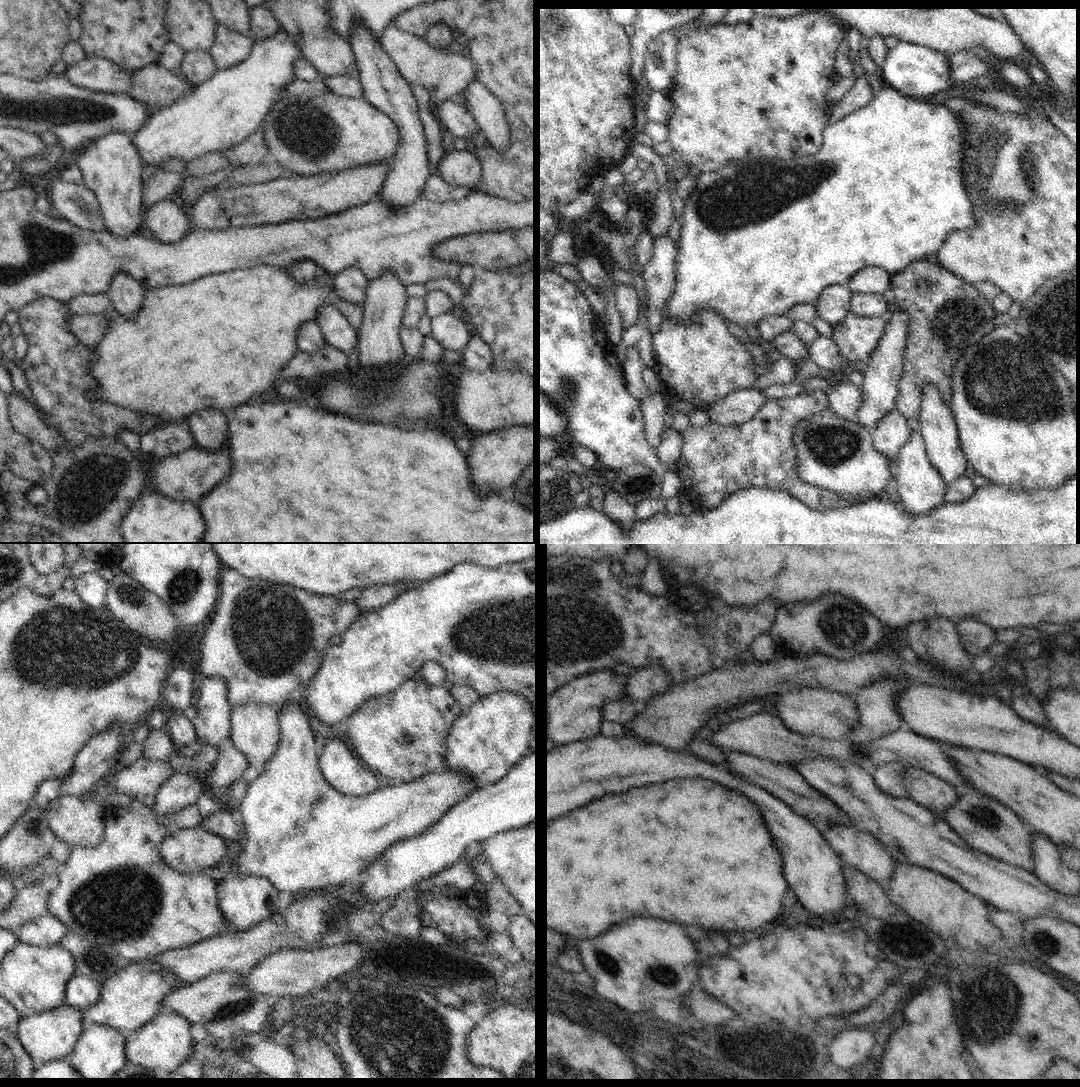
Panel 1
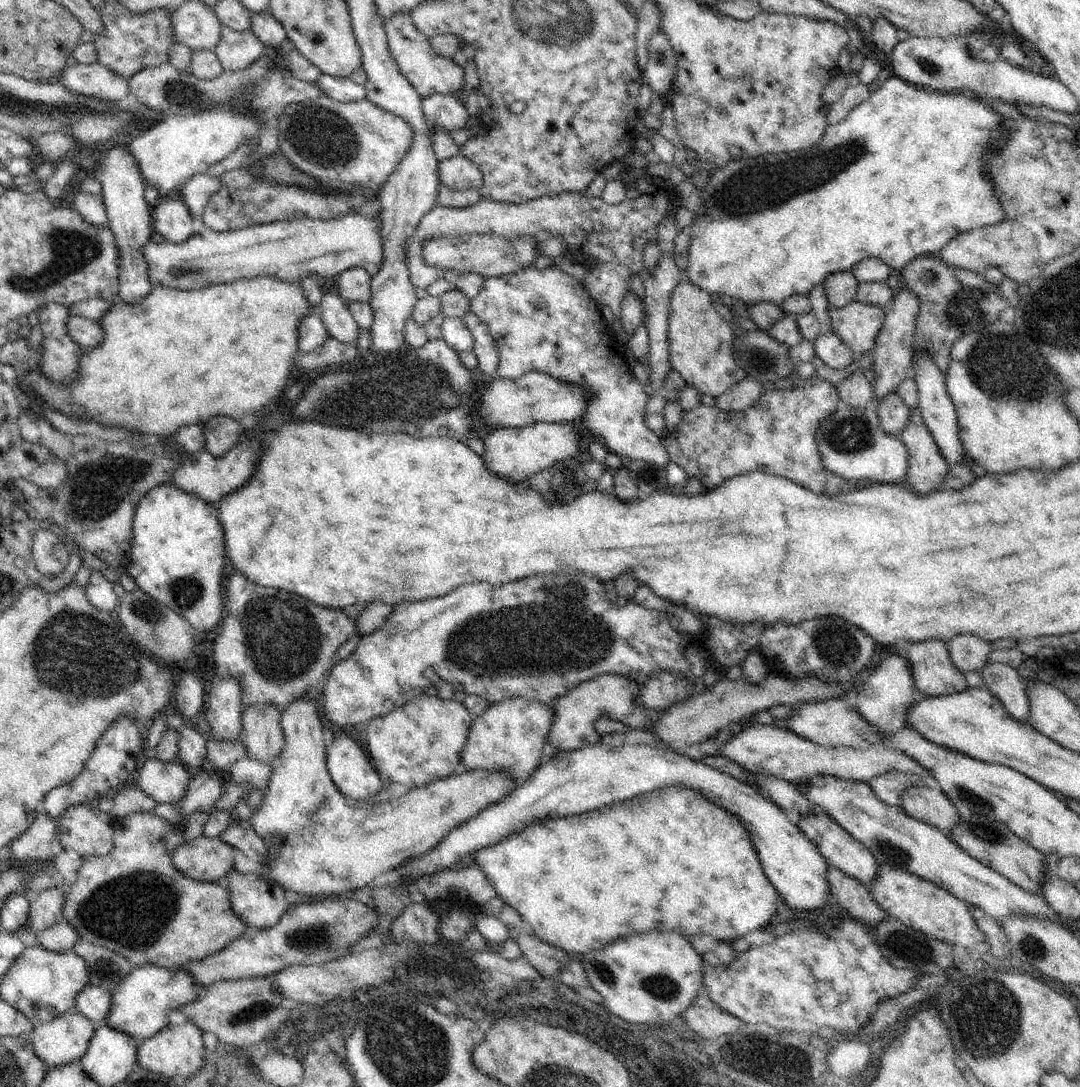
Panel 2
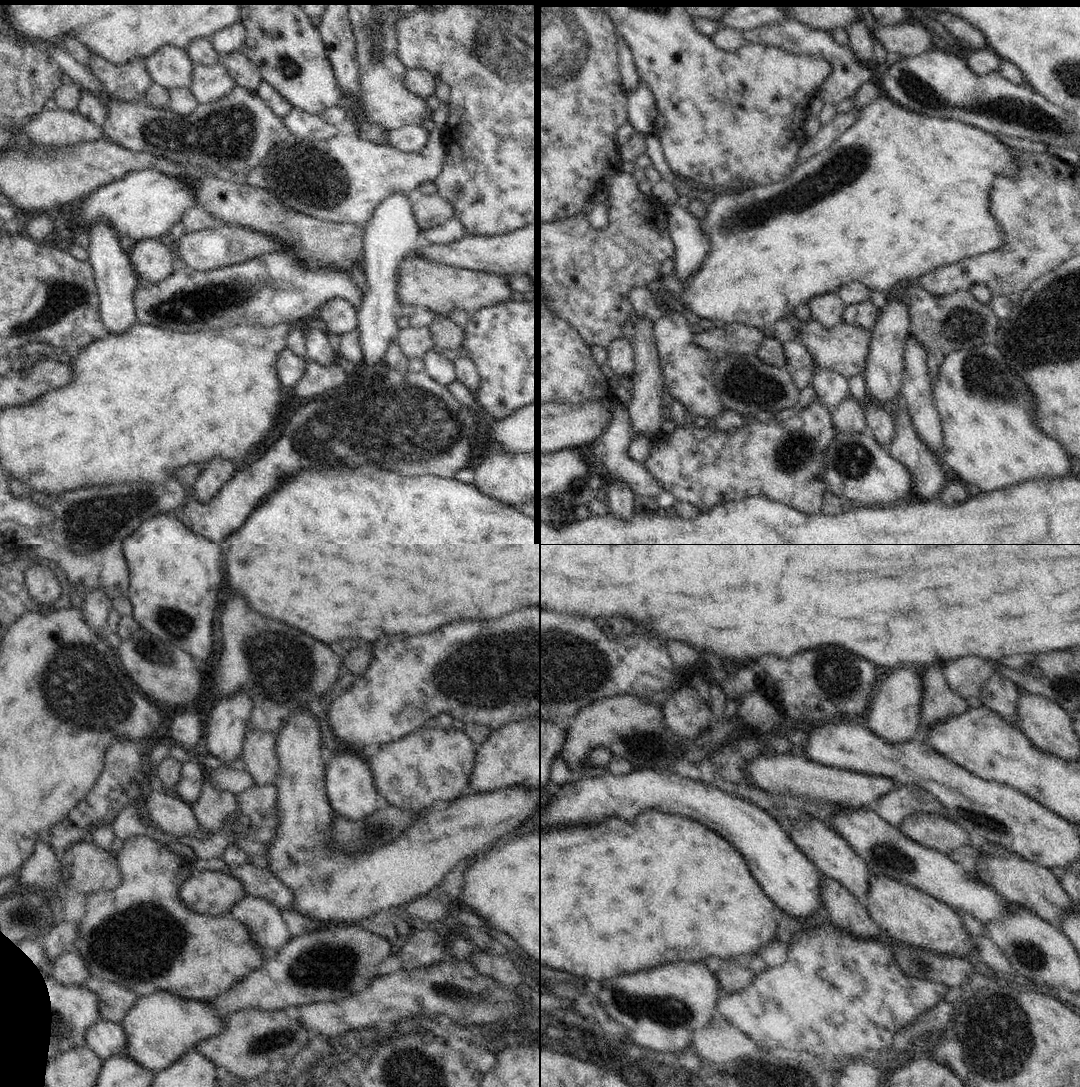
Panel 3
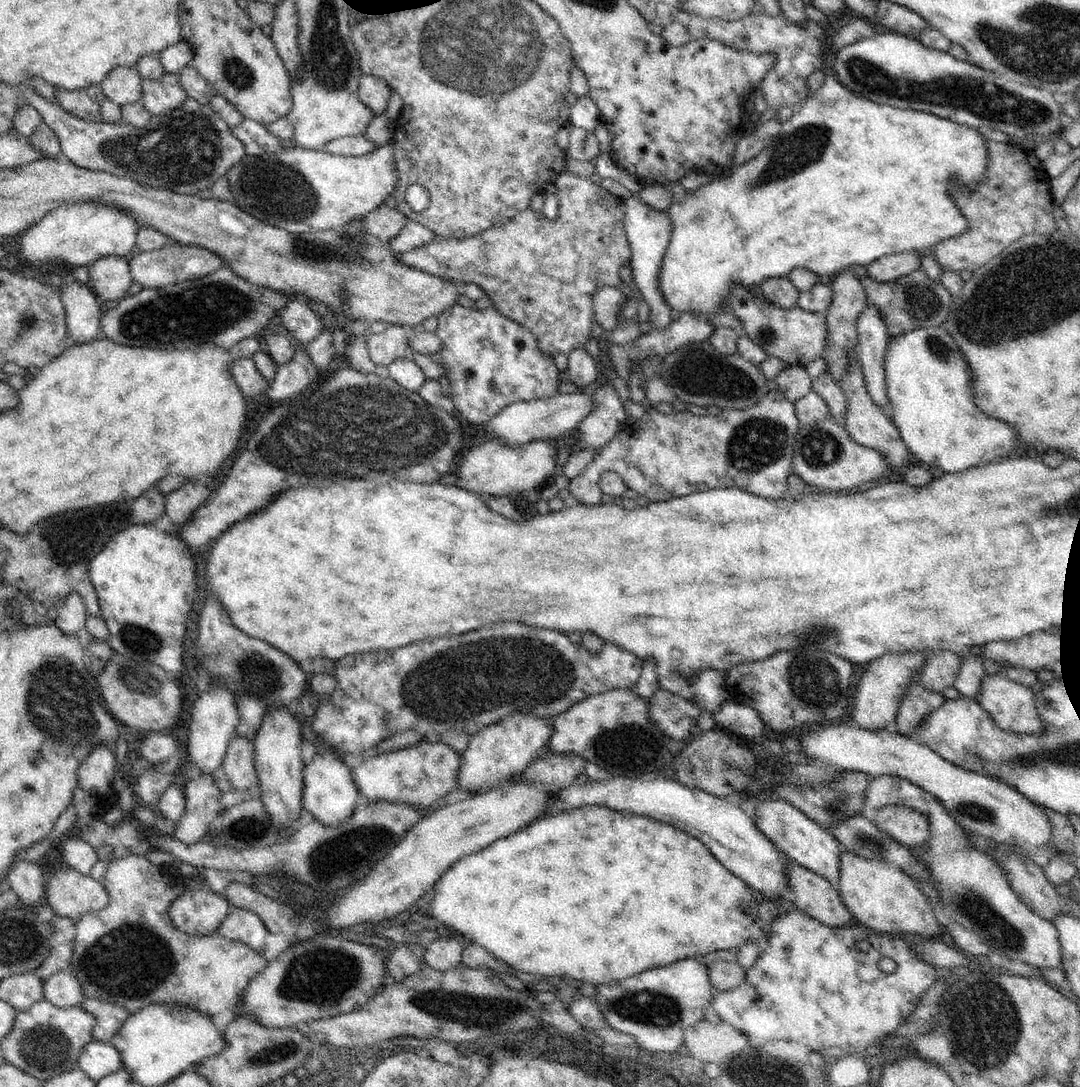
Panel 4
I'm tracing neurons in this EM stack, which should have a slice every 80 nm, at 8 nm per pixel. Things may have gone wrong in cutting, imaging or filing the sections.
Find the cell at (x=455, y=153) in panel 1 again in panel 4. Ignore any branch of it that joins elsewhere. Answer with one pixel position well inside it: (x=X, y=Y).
(x=385, y=224)

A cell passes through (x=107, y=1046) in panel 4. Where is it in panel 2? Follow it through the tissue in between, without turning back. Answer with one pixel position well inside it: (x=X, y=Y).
(x=95, y=1002)

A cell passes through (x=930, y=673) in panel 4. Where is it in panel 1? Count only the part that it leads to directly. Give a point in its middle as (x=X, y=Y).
(x=977, y=638)

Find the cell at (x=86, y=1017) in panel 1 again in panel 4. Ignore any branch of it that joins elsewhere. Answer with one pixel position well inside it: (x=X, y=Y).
(x=162, y=1041)

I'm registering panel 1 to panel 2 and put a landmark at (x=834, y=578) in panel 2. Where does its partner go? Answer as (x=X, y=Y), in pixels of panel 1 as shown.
(x=840, y=570)

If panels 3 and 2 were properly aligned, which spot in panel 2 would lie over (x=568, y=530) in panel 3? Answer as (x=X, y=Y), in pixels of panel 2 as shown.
(x=574, y=499)

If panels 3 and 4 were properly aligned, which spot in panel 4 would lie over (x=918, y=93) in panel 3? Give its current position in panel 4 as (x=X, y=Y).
(x=865, y=78)

